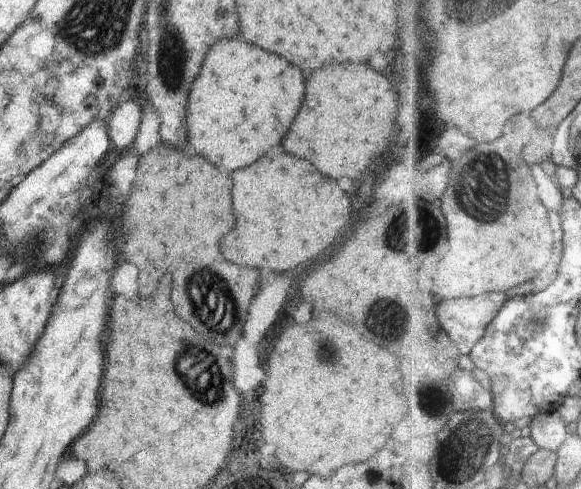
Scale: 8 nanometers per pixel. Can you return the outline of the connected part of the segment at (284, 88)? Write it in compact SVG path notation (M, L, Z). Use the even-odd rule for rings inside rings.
M241 37L219 39L209 47L209 53L205 55L205 61L201 65L201 73L197 75L197 81L193 81L189 93L184 120L186 141L193 145L193 149L201 157L205 157L209 163L221 169L235 171L239 167L247 167L261 159L265 151L279 145L279 137L285 133L291 117L297 113L303 93L305 81L301 71L289 65L285 59L241 41Z

